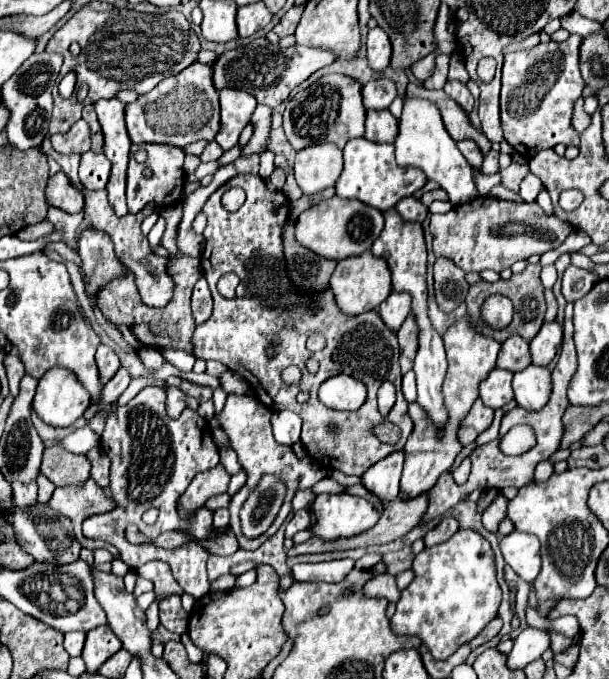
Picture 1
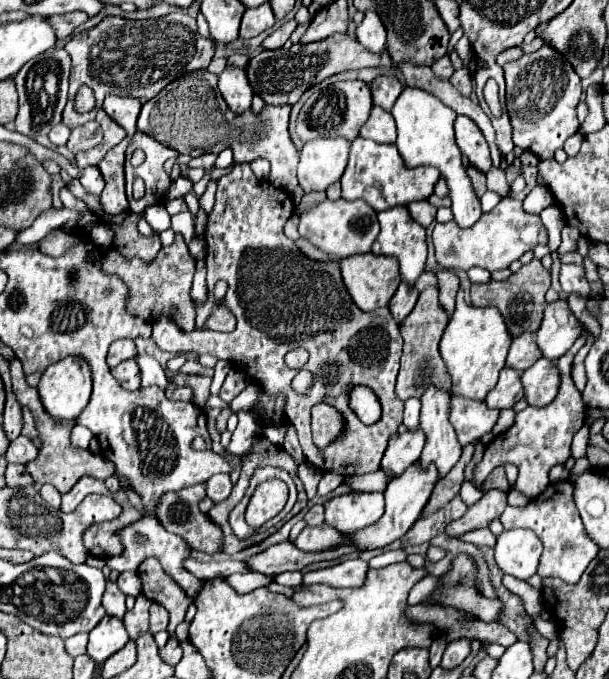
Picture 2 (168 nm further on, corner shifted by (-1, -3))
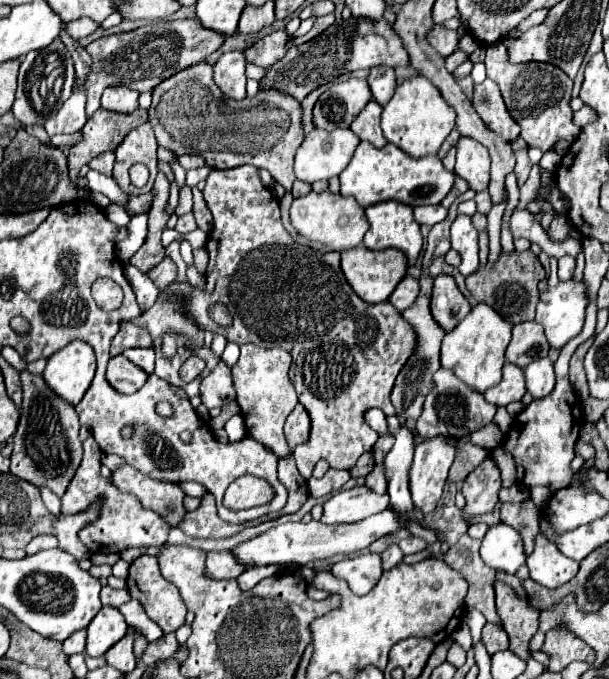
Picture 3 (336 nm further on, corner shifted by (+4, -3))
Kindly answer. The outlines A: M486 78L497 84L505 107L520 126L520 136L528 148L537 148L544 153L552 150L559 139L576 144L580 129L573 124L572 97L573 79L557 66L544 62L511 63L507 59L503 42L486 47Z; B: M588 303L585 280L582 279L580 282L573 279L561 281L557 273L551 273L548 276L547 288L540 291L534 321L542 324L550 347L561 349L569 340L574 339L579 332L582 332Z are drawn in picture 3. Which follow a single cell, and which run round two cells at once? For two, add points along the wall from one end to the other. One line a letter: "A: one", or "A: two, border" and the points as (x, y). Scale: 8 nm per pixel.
A: one
B: one

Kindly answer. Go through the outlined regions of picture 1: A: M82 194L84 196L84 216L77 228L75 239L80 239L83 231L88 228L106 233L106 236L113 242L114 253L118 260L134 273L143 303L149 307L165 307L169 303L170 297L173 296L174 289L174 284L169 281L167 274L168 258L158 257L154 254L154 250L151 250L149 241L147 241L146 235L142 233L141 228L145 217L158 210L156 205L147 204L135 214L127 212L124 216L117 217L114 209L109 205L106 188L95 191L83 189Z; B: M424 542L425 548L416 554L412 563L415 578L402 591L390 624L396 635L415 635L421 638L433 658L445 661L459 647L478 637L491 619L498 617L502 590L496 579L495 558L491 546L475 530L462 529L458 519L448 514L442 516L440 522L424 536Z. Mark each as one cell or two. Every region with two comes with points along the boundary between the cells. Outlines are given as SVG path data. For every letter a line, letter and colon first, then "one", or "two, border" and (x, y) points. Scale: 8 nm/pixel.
A: one
B: two, border (460, 526), (446, 540), (425, 548)

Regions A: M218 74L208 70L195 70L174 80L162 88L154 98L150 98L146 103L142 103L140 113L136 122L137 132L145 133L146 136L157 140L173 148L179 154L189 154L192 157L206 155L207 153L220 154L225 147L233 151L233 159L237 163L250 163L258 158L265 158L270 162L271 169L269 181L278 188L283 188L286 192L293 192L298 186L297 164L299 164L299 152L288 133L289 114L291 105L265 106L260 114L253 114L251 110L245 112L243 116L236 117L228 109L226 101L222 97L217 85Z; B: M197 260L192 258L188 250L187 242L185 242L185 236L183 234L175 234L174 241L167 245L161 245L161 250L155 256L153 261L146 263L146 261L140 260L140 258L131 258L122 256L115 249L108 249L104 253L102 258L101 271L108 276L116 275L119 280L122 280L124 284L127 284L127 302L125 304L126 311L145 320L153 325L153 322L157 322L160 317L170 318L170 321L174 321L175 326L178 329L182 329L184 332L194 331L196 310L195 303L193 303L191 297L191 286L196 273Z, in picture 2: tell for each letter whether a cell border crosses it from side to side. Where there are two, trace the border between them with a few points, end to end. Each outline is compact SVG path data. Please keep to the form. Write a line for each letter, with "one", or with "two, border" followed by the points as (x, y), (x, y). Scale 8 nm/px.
A: one
B: one

